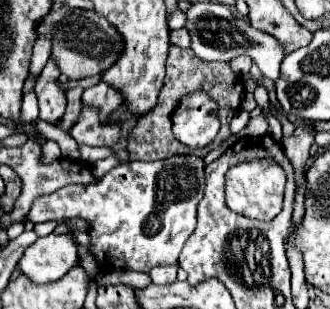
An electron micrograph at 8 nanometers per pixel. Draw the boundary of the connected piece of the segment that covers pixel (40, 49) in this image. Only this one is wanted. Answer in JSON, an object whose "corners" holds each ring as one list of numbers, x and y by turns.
{"corners":[[49,36,39,38,33,46,33,56,31,56,31,66,29,66,29,78,37,78,39,72,43,70,43,66,49,60,49,52,51,52,51,44,49,44]]}

